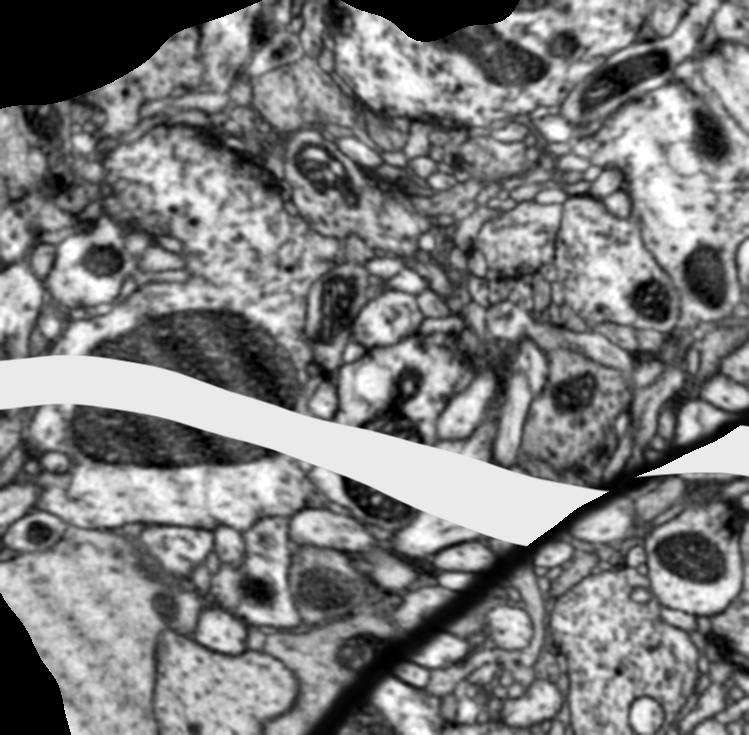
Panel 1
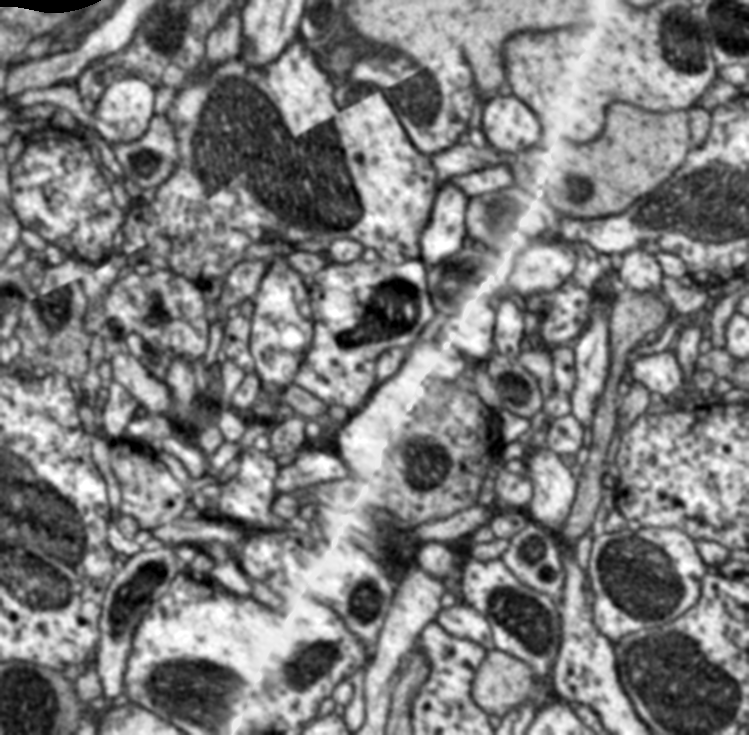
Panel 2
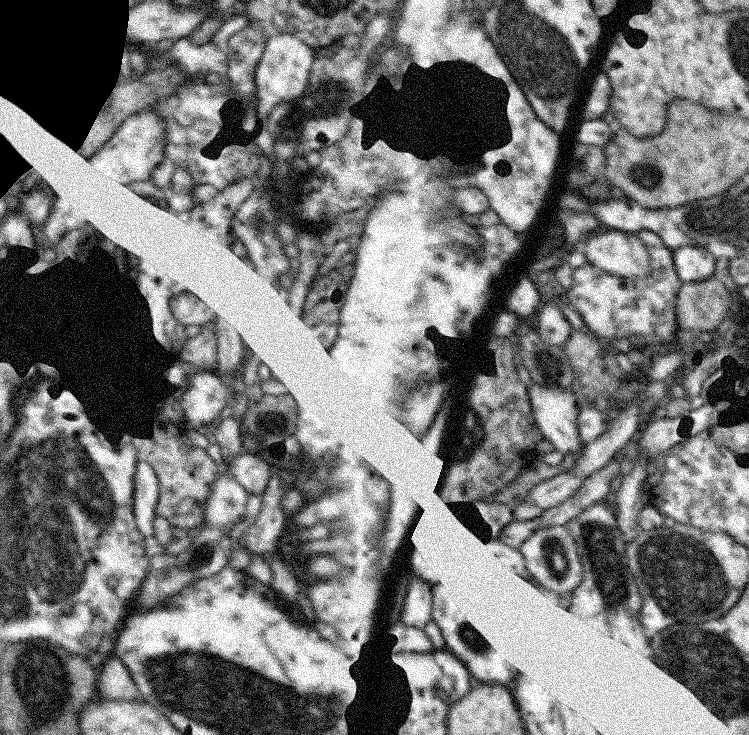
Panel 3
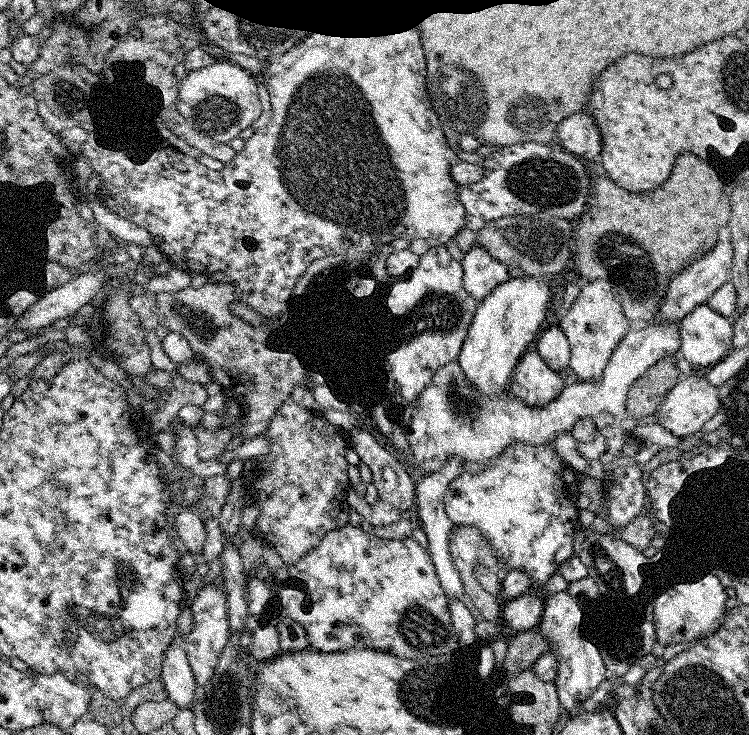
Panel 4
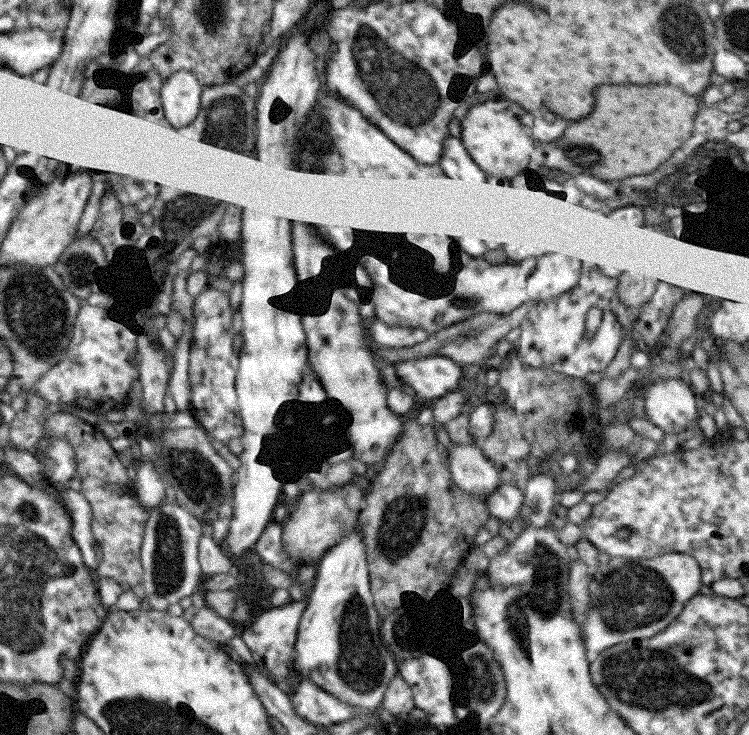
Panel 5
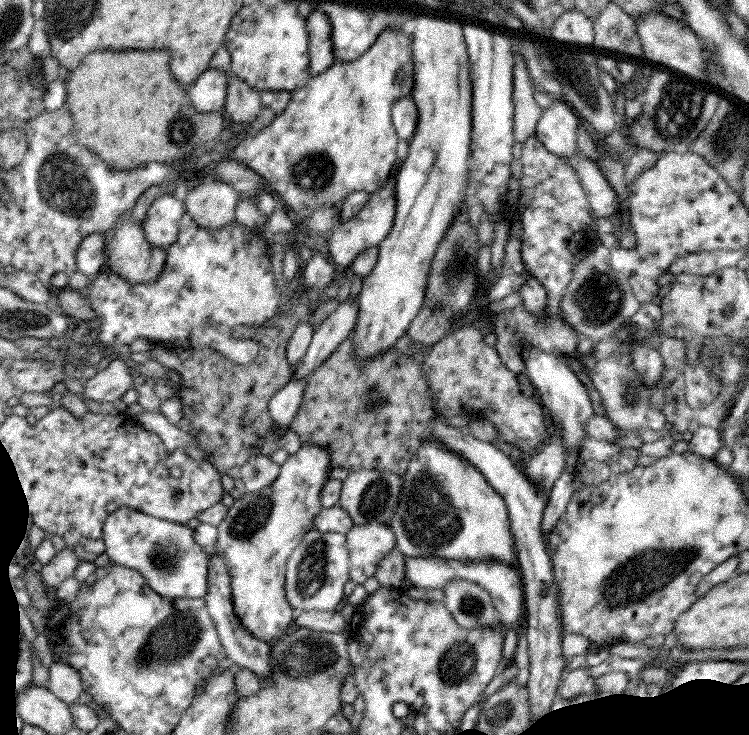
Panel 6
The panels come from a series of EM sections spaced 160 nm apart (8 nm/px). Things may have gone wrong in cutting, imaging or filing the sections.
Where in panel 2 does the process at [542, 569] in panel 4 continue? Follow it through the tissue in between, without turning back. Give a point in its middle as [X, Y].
[310, 468]

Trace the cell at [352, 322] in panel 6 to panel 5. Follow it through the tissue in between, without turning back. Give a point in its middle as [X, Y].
[467, 465]

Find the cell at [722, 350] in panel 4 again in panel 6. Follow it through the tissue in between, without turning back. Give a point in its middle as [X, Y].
[162, 223]

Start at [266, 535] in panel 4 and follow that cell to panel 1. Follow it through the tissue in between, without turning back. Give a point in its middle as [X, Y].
[516, 244]

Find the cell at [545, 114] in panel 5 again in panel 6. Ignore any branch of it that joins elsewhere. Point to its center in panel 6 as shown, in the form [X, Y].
[208, 91]

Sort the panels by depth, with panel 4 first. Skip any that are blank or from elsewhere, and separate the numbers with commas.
4, 1, 2, 3, 5, 6

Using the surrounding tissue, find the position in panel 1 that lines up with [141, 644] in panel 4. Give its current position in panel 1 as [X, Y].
[596, 45]

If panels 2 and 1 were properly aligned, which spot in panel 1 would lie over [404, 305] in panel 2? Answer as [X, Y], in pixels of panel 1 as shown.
[384, 511]

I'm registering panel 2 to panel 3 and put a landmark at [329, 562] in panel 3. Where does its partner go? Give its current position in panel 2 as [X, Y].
[283, 548]

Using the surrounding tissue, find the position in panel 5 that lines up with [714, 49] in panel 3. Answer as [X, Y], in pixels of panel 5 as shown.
[641, 36]

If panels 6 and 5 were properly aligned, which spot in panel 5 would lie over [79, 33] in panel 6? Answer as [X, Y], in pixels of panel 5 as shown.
[685, 56]

